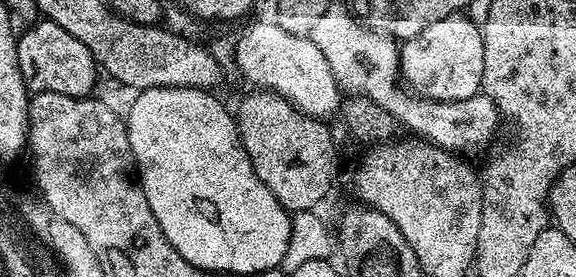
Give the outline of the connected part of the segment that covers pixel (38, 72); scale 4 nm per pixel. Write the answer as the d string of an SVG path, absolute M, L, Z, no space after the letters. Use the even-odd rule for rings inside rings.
M41 19L36 26L36 29L32 29L32 26L25 27L28 29L24 33L21 31L16 41L18 66L29 93L53 92L67 96L92 96L98 65L90 49L78 42L74 34L66 34L66 30L62 30L62 26L54 22Z

